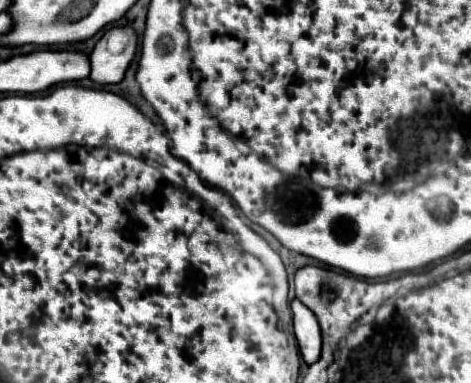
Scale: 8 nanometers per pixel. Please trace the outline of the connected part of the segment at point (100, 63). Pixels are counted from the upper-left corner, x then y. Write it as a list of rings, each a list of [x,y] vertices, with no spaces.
[[[127,28],[127,46],[123,48],[123,52],[119,54],[111,54],[107,50],[107,40],[109,40],[109,32],[95,44],[89,60],[91,60],[91,74],[89,80],[101,86],[107,84],[117,84],[123,80],[123,74],[127,70],[127,66],[131,64],[133,56],[135,56],[135,46],[137,46],[137,36],[131,28]]]

